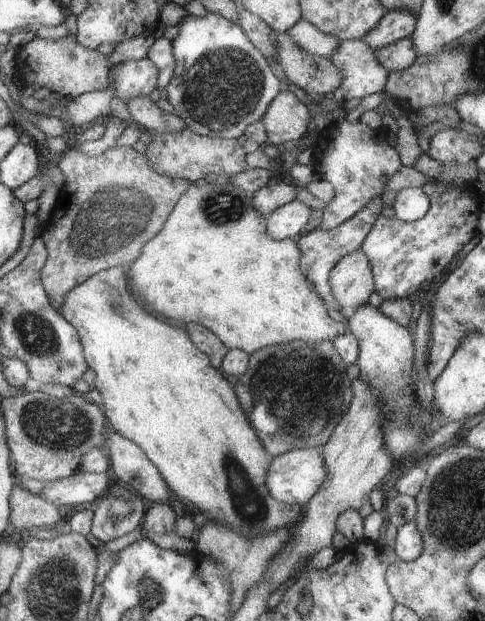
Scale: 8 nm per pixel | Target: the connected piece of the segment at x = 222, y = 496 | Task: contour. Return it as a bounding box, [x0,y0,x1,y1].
[56,266,303,538]

